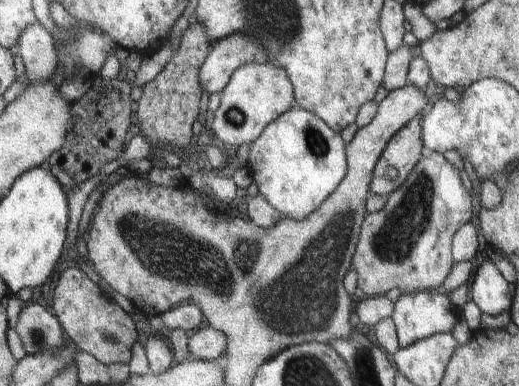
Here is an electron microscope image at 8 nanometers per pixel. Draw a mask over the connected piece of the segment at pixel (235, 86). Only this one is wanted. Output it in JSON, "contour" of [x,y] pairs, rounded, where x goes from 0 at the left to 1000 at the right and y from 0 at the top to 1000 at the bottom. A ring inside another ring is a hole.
{"contour":[[[518,163],[464,171],[428,236],[426,264],[414,288],[408,337],[430,370],[457,383],[491,370],[513,329],[566,275],[563,220],[555,184]]]}

